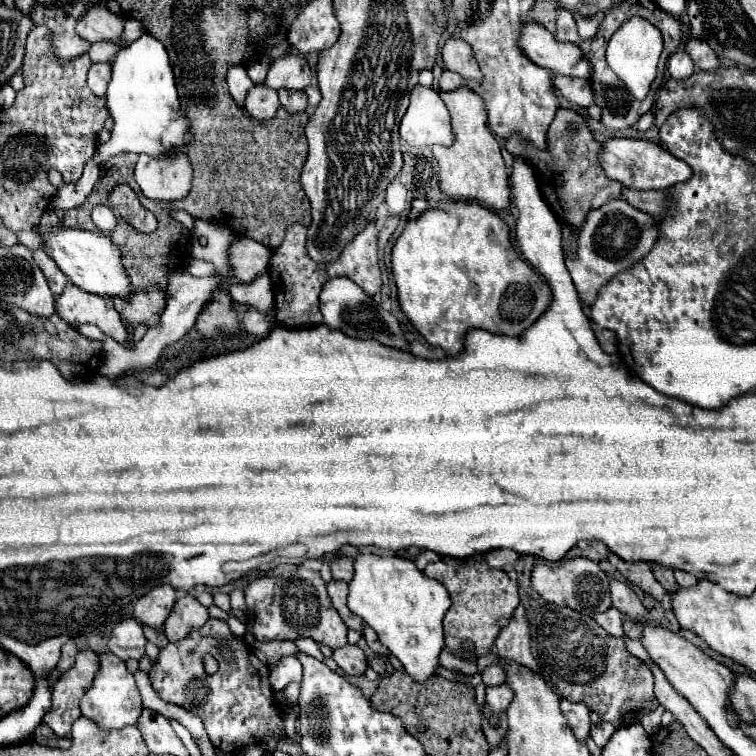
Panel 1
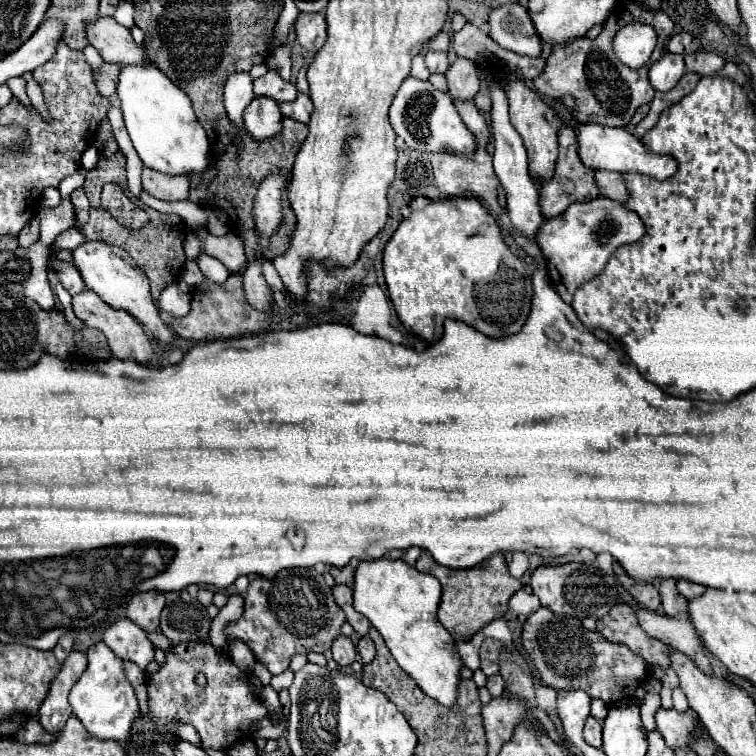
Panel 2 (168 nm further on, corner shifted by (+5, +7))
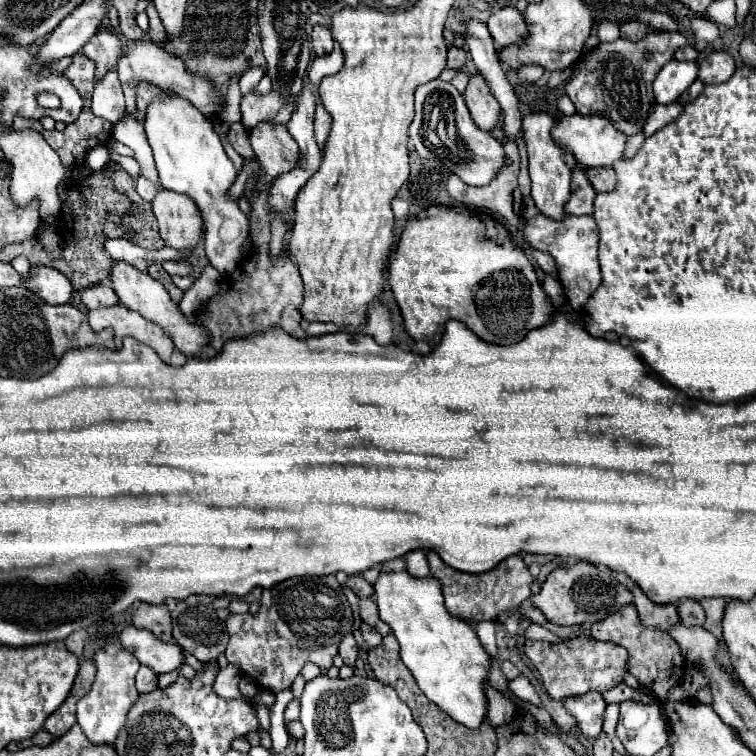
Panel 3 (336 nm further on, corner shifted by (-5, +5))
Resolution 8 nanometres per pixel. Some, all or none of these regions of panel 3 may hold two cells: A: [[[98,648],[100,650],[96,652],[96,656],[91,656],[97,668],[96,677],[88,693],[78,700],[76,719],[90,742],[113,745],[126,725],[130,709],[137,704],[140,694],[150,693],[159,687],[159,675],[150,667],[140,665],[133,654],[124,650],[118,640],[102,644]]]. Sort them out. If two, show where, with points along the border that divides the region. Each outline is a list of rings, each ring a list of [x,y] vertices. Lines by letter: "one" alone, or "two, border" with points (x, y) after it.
A: two, border (140, 665), (134, 677), (135, 689), (139, 694)

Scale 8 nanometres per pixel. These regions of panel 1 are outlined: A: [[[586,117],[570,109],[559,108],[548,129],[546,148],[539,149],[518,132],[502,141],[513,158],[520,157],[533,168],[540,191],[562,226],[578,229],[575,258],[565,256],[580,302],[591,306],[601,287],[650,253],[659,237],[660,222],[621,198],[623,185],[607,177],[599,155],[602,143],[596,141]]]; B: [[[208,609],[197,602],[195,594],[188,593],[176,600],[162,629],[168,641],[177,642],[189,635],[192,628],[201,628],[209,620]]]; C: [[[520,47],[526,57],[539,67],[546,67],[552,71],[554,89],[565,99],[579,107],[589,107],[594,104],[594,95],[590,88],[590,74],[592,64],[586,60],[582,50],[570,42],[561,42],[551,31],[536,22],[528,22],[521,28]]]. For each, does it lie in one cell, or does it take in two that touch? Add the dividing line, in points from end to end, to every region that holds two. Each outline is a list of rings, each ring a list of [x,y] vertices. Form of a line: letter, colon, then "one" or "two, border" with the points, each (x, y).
A: two, border (620, 198), (604, 202), (590, 211), (579, 229)
B: one
C: two, border (553, 74), (558, 73), (589, 80)

